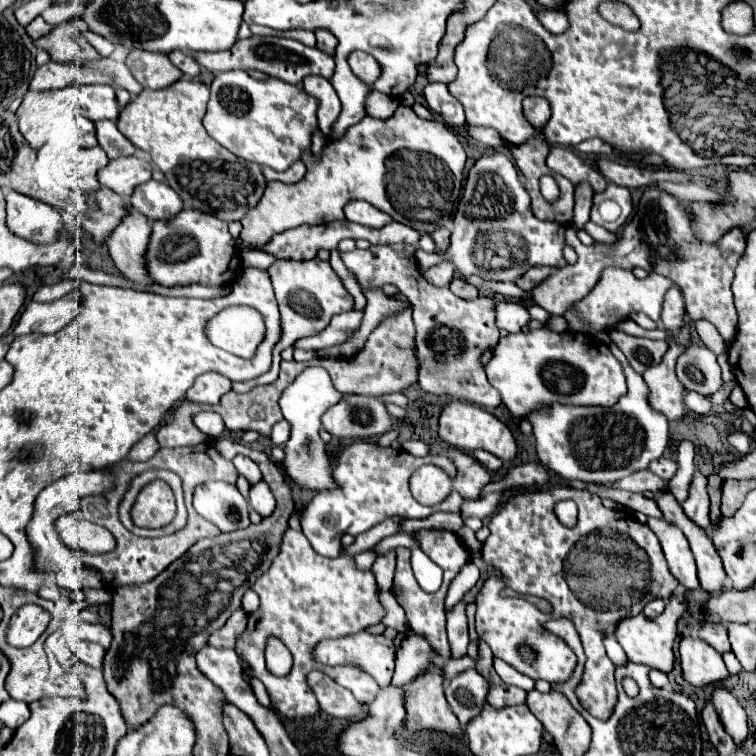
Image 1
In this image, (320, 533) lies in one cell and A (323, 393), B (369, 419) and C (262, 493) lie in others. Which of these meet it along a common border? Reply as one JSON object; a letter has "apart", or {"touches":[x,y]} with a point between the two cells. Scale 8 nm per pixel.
{"A":{"touches":[332,480]},"B":{"touches":[363,439]},"C":"apart"}

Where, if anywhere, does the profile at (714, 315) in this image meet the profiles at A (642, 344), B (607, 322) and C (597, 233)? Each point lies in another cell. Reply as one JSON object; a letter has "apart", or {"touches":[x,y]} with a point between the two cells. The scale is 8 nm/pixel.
{"A":"apart","B":{"touches":[596,283]},"C":{"touches":[607,242]}}

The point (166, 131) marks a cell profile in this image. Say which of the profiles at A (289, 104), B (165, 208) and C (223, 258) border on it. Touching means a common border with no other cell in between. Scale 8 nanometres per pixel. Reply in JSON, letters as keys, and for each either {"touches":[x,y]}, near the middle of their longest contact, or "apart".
{"A":{"touches":[217,141]},"B":{"touches":[175,191]},"C":{"touches":[207,212]}}

